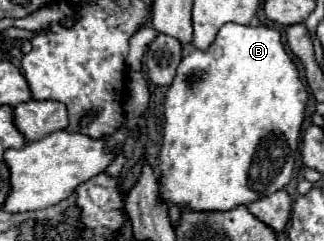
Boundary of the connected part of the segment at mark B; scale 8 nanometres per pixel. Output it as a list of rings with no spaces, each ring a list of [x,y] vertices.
[[[231,22],[225,24],[219,30],[215,42],[211,44],[211,48],[207,52],[191,50],[181,60],[181,64],[177,68],[177,76],[165,94],[165,132],[163,132],[161,152],[159,152],[159,172],[161,172],[159,198],[161,198],[161,204],[169,204],[169,206],[187,204],[187,208],[193,212],[205,212],[205,210],[207,212],[227,212],[227,210],[237,208],[239,204],[261,200],[261,198],[271,196],[273,192],[281,190],[291,180],[293,162],[295,162],[295,156],[299,150],[299,142],[301,142],[299,132],[301,132],[305,104],[307,104],[305,84],[299,80],[297,68],[281,42],[281,34],[267,26],[239,26],[239,24],[231,24]]]

